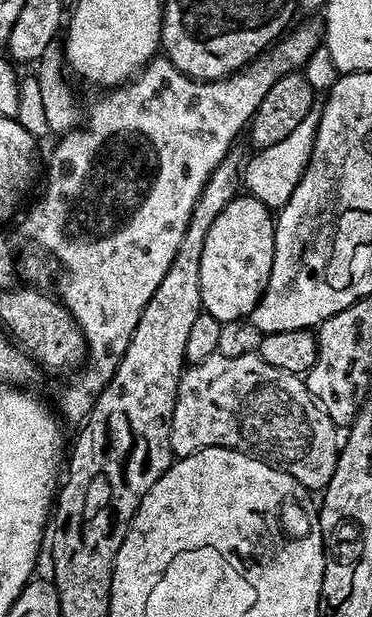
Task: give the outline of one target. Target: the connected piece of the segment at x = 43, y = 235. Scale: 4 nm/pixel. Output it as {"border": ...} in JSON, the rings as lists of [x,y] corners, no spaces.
{"border":[[[296,24],[294,27],[288,28],[286,32],[284,32],[282,36],[280,36],[278,40],[276,40],[274,44],[270,46],[270,48],[260,53],[254,61],[248,61],[247,64],[244,65],[243,68],[238,69],[236,73],[230,73],[229,76],[223,77],[219,81],[194,81],[192,77],[189,77],[182,73],[182,71],[177,68],[177,66],[175,66],[172,61],[167,60],[166,56],[156,55],[152,57],[149,64],[144,67],[144,69],[139,70],[139,72],[136,73],[130,81],[118,87],[108,88],[106,92],[104,92],[107,93],[104,95],[104,97],[97,98],[96,101],[88,107],[88,109],[85,109],[85,120],[82,122],[82,124],[80,124],[78,128],[72,130],[71,133],[60,136],[58,140],[55,141],[57,143],[55,145],[55,150],[53,150],[51,153],[51,166],[49,166],[47,169],[48,175],[51,176],[51,178],[49,178],[47,181],[47,190],[44,191],[43,198],[41,198],[40,201],[37,202],[36,205],[28,211],[27,218],[25,218],[23,221],[23,233],[31,241],[40,241],[40,243],[48,249],[48,251],[46,250],[46,252],[50,254],[50,256],[54,258],[56,262],[58,262],[57,260],[59,260],[60,263],[63,264],[63,282],[61,282],[59,285],[60,294],[58,293],[58,296],[61,298],[61,304],[64,306],[64,308],[66,308],[68,312],[71,313],[71,318],[73,318],[73,320],[78,323],[79,330],[83,332],[83,337],[87,341],[87,355],[85,358],[85,364],[78,370],[78,372],[74,374],[74,376],[72,376],[76,377],[73,378],[72,381],[64,387],[63,394],[61,394],[59,397],[59,409],[57,405],[58,416],[62,418],[62,420],[66,422],[68,426],[70,426],[69,424],[76,424],[75,426],[78,426],[80,422],[82,422],[84,419],[86,419],[86,417],[88,417],[88,415],[90,415],[91,408],[95,406],[95,401],[101,395],[101,391],[109,383],[109,379],[113,379],[113,375],[117,371],[117,367],[119,366],[121,359],[125,355],[125,347],[129,347],[129,339],[133,339],[133,331],[137,327],[137,319],[141,319],[141,311],[145,311],[145,303],[149,303],[149,299],[153,299],[153,291],[157,291],[157,286],[161,283],[161,279],[165,279],[165,271],[169,271],[169,263],[173,263],[173,255],[177,255],[177,247],[181,245],[181,238],[185,235],[185,227],[189,227],[189,215],[193,215],[193,207],[197,203],[197,199],[201,195],[201,191],[205,187],[205,183],[209,179],[209,175],[213,175],[213,171],[219,166],[221,159],[225,159],[227,152],[236,144],[235,139],[238,137],[239,132],[241,132],[242,129],[244,132],[244,130],[248,128],[251,116],[253,116],[257,111],[257,107],[261,103],[261,99],[265,99],[265,95],[269,95],[269,87],[273,87],[273,83],[277,83],[277,79],[281,79],[287,73],[294,73],[296,71],[302,70],[306,62],[310,59],[310,56],[313,55],[314,49],[321,45],[321,29],[318,24],[297,25],[298,24]]]}

